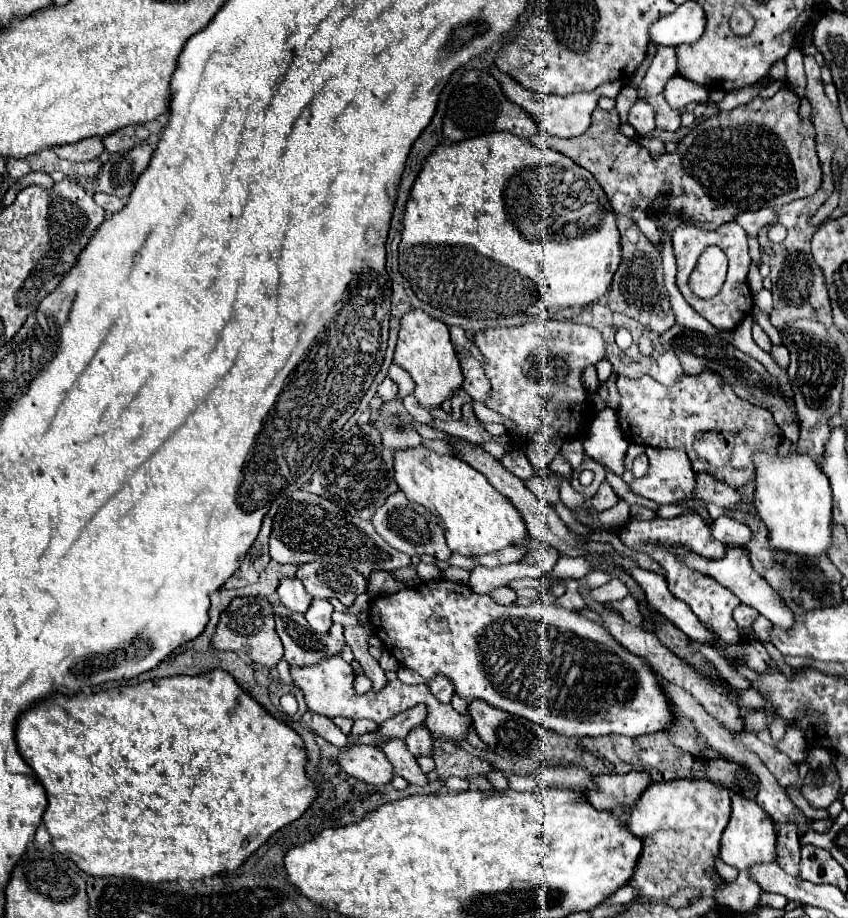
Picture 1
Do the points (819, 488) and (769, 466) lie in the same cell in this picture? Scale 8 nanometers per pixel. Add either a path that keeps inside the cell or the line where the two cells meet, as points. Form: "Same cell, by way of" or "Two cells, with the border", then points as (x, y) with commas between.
Same cell, by way of (809, 475)

